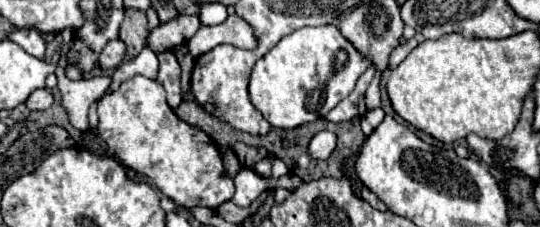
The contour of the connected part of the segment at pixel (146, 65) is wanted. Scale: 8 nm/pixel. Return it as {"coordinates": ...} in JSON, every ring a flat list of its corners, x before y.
{"coordinates":[[144,46,144,50,132,58,132,60,124,60,112,74,112,84,110,90,116,90,124,80,132,78,132,76,146,76,146,78,156,78,158,74,158,58,154,54,154,50,150,46]]}

